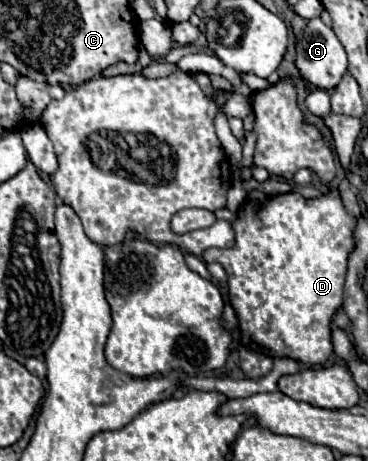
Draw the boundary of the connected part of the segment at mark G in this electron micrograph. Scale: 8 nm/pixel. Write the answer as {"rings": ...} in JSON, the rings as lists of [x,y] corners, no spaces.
{"rings":[[[312,18],[308,20],[306,28],[300,32],[298,40],[296,40],[296,70],[300,74],[300,78],[304,80],[304,84],[310,84],[318,90],[328,90],[328,88],[334,88],[342,76],[346,74],[346,66],[348,66],[348,60],[346,60],[346,52],[340,44],[340,40],[336,38],[334,30],[330,26],[326,26],[320,18]]]}

